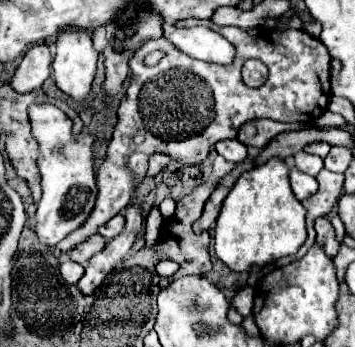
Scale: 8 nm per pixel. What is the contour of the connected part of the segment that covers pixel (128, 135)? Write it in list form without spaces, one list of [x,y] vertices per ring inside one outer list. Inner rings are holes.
[[[182,20],[176,26],[208,26],[222,34],[236,48],[236,56],[228,66],[216,66],[210,62],[194,60],[180,52],[168,38],[148,40],[130,60],[132,80],[126,96],[118,108],[118,124],[108,144],[106,160],[98,170],[98,204],[90,214],[90,220],[62,240],[56,246],[56,256],[68,252],[86,236],[96,234],[98,226],[106,224],[112,216],[124,210],[148,170],[148,158],[152,154],[166,154],[184,166],[196,166],[206,160],[212,146],[226,138],[236,138],[242,124],[256,118],[270,118],[280,122],[312,122],[318,118],[330,102],[330,54],[326,46],[306,34],[304,30],[268,30],[268,28],[220,28],[210,20]],[[152,52],[164,52],[164,58],[156,66],[146,66],[144,58]],[[256,58],[268,66],[268,80],[260,88],[248,88],[242,82],[240,68],[244,60]]]

